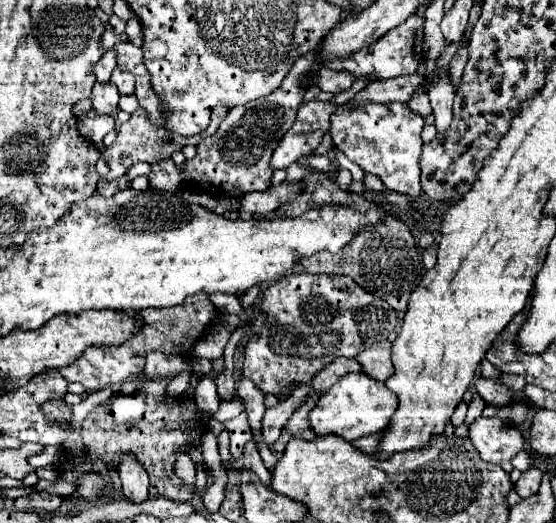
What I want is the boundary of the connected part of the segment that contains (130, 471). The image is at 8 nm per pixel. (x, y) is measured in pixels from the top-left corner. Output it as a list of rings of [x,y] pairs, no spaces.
[[[125,458],[119,464],[119,478],[123,482],[123,494],[129,502],[141,504],[149,498],[149,478],[145,468],[141,468],[141,462],[135,458]]]

